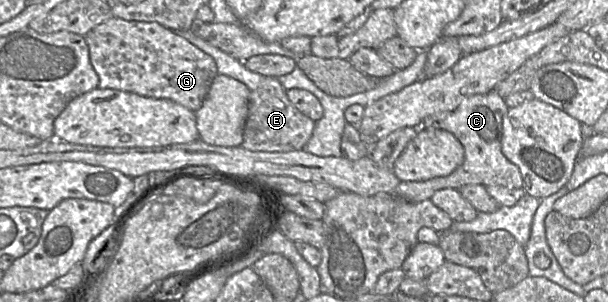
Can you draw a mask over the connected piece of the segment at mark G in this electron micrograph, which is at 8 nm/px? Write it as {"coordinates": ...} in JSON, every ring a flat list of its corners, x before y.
{"coordinates":[[111,17,89,31,84,38,101,88,169,99,196,112,218,74,216,62,211,56,157,22]]}

